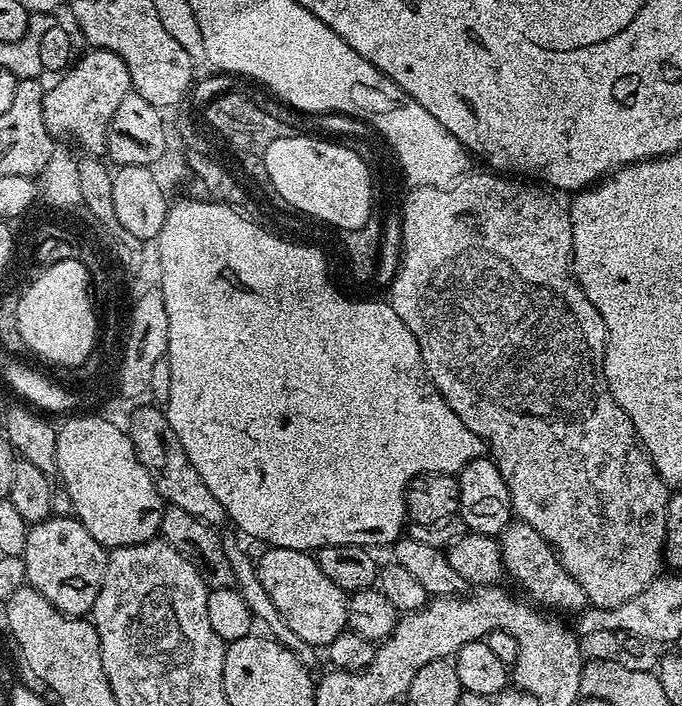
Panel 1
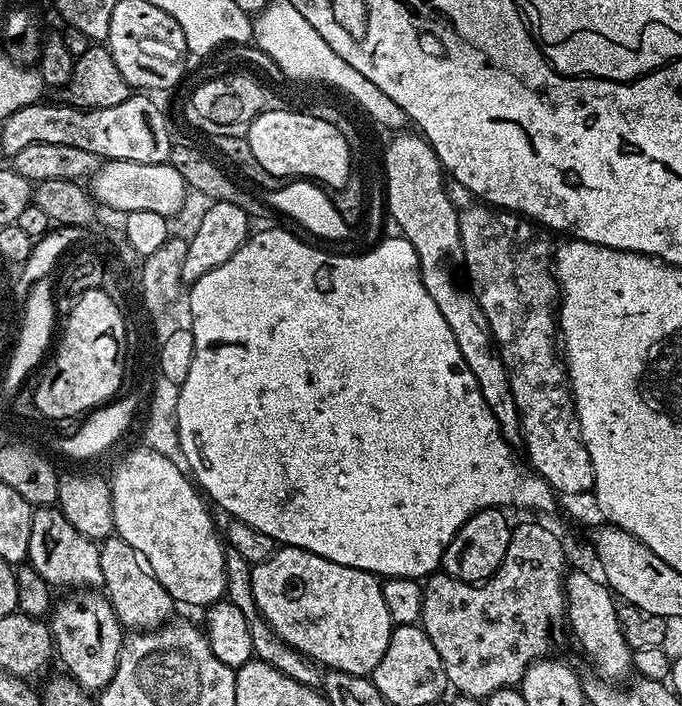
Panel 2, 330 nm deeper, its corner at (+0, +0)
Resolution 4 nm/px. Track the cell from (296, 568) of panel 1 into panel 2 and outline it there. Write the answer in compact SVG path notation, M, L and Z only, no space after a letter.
M287 546L277 547L270 558L266 558L261 564L252 568L253 586L250 589L252 600L256 603L258 611L264 615L264 620L289 644L292 648L297 648L304 656L309 656L312 660L317 660L323 667L328 670L342 670L346 674L354 674L355 676L368 676L374 666L378 666L378 662L382 662L382 654L386 654L386 646L390 646L390 634L393 630L393 622L390 618L390 610L386 610L386 598L382 598L382 590L380 589L381 581L373 576L371 572L366 570L358 570L350 566L342 566L338 562L330 562L330 558L322 558L318 554L310 554L310 550L302 550L301 548L290 548Z

